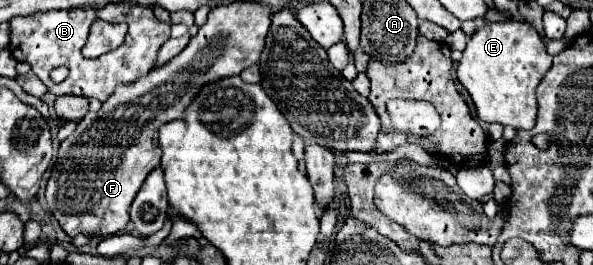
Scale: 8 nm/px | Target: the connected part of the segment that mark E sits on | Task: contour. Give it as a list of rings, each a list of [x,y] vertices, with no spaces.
[[[522,21],[486,23],[478,29],[464,49],[456,67],[458,81],[470,93],[476,115],[486,123],[502,123],[514,129],[532,129],[536,123],[536,83],[552,65],[552,55],[540,41],[538,31]]]

